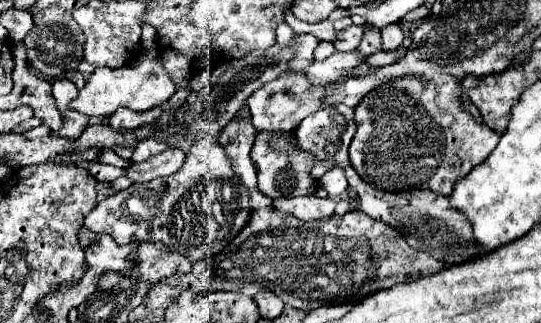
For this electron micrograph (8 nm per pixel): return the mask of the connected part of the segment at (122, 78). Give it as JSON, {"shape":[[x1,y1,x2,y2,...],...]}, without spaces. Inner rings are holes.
{"shape":[[147,50,137,58,133,66,123,66,117,70,99,68,95,74,91,74,85,88,71,102,71,108,87,116,111,116,121,106,127,106,131,110,149,110,155,106,163,106,175,92,177,84,165,70,163,60,155,54,155,50]]}

